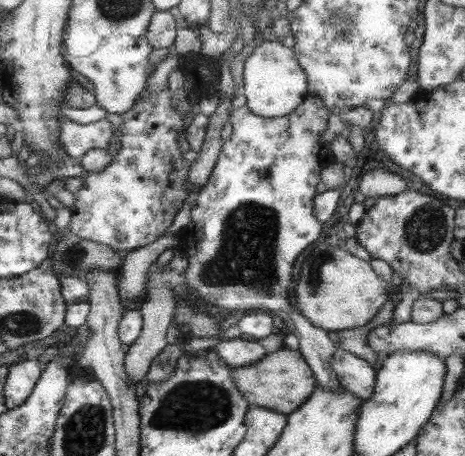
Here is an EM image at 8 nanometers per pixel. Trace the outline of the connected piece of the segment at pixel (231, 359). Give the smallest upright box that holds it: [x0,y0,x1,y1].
[212,336,267,369]

